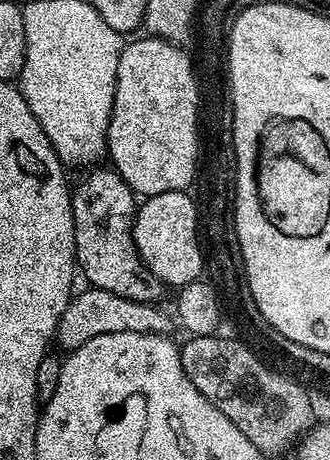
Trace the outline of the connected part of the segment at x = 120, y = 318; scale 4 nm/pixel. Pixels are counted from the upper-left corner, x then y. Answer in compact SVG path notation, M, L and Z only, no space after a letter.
M91 286L85 289L71 297L58 321L55 343L60 344L64 348L63 351L75 350L96 336L112 332L134 331L141 334L169 335L171 328L174 328L173 317L169 317L160 310L161 307L153 303L128 300L127 297L117 296L114 292L105 292L104 289Z

